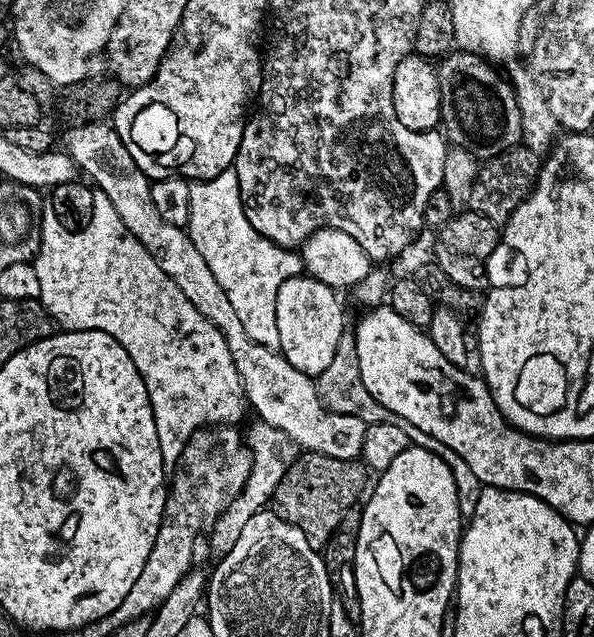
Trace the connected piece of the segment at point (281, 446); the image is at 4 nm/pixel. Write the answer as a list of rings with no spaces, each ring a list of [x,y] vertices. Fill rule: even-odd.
[[[258,420],[252,422],[252,426],[245,430],[245,445],[251,451],[251,471],[243,489],[238,491],[235,497],[227,503],[226,510],[219,515],[210,531],[211,553],[215,556],[228,554],[233,548],[233,544],[237,544],[237,536],[241,536],[241,528],[245,528],[245,524],[249,524],[249,516],[264,509],[274,499],[275,489],[281,476],[285,476],[285,472],[295,463],[297,457],[295,442],[289,440],[289,436],[285,436],[285,432]]]

